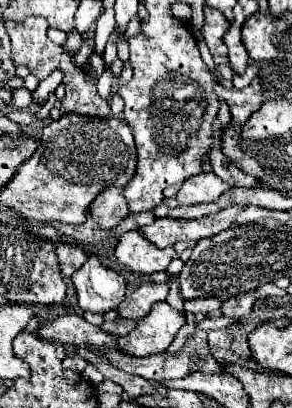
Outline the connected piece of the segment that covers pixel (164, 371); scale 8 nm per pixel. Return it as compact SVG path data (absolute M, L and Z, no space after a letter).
M195 328L195 332L187 338L185 346L175 356L171 356L169 352L161 352L161 354L151 354L151 356L145 356L145 358L133 358L133 356L123 354L119 350L107 350L105 360L111 362L115 368L121 368L129 374L137 374L141 378L157 380L157 382L171 380L171 378L185 378L191 372L201 372L201 374L221 374L221 372L225 372L225 368L211 356L211 350L207 346L207 332L199 330L199 328Z

